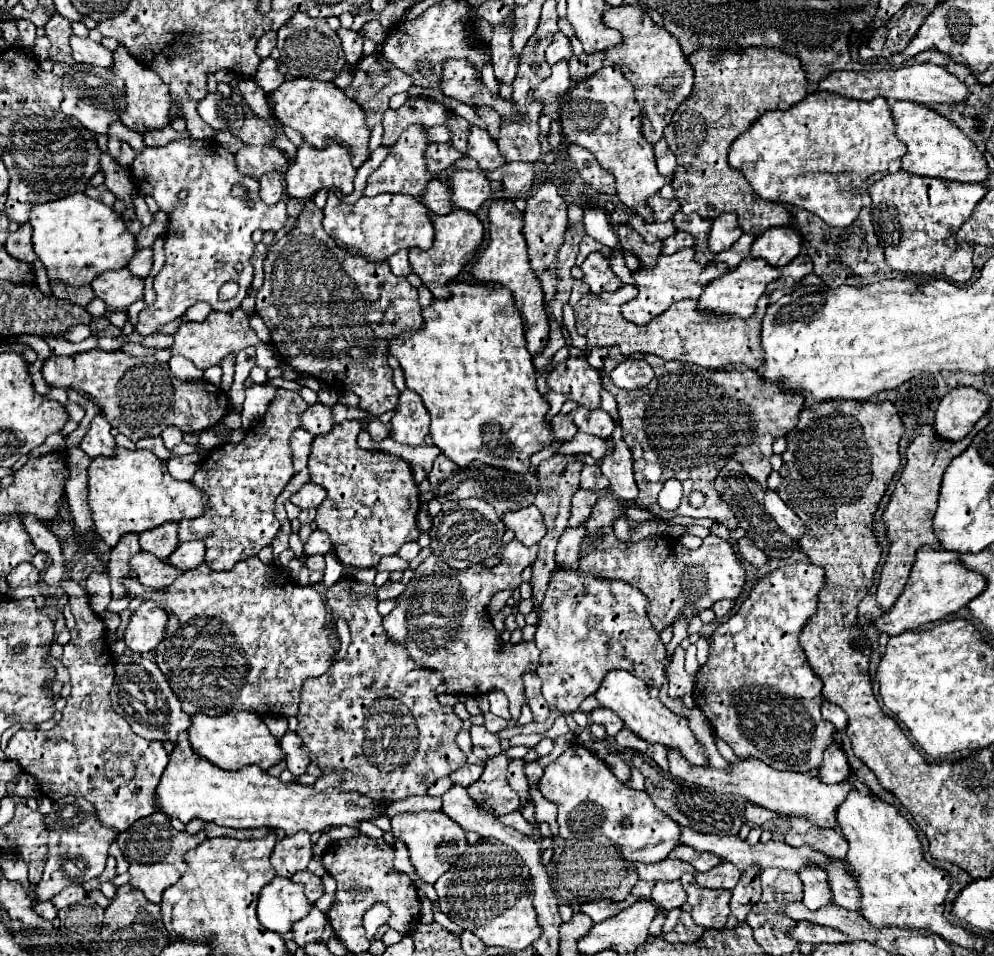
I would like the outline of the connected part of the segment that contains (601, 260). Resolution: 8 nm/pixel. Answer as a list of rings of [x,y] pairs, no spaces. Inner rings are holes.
[[[598,251],[590,253],[580,269],[582,269],[584,281],[590,285],[592,293],[616,291],[622,285],[622,281],[612,273],[612,269],[608,265],[608,259]]]

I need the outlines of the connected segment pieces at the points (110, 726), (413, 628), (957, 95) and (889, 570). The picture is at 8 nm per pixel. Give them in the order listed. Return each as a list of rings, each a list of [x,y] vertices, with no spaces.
[[[86,595],[70,597],[70,611],[76,619],[76,637],[72,637],[68,641],[68,645],[64,645],[62,665],[70,673],[72,693],[68,697],[64,711],[62,711],[62,721],[58,721],[56,727],[48,729],[48,731],[42,731],[42,729],[16,731],[16,735],[10,739],[10,743],[6,747],[6,757],[16,759],[26,773],[34,775],[38,779],[38,783],[42,785],[40,789],[46,797],[50,797],[52,801],[62,799],[66,795],[84,797],[86,801],[90,801],[94,805],[96,817],[100,819],[100,823],[104,823],[106,827],[112,827],[114,831],[120,833],[120,831],[126,831],[136,819],[142,819],[142,817],[148,817],[148,815],[160,811],[156,807],[156,787],[158,787],[160,775],[168,763],[168,753],[160,741],[140,739],[128,727],[128,723],[124,723],[124,719],[120,715],[116,715],[112,701],[110,701],[110,687],[114,683],[114,665],[110,661],[108,647],[106,647],[106,631],[104,631],[102,619],[90,609],[88,597]]]
[[[514,539],[498,549],[498,565],[484,567],[480,561],[466,569],[454,569],[440,557],[430,555],[414,569],[406,591],[394,599],[394,611],[384,617],[386,635],[394,643],[404,645],[418,667],[440,671],[448,685],[446,693],[478,697],[494,689],[502,691],[510,701],[510,715],[516,721],[524,705],[522,675],[536,669],[538,647],[528,641],[504,643],[486,613],[486,605],[494,593],[520,585],[522,569],[536,559],[536,553],[538,545],[524,547]]]
[[[922,63],[922,65],[910,65],[890,71],[836,71],[832,75],[826,75],[818,83],[818,91],[830,91],[838,93],[842,97],[870,101],[874,97],[894,99],[894,101],[912,101],[912,103],[962,103],[966,99],[966,85],[958,81],[952,73],[948,73],[944,67],[934,63]]]
[[[924,425],[920,429],[920,433],[916,435],[916,439],[908,445],[906,467],[902,471],[900,481],[896,483],[896,489],[890,497],[890,503],[882,515],[882,521],[886,527],[886,537],[890,541],[890,549],[888,549],[888,557],[886,557],[886,563],[884,563],[882,573],[880,573],[876,601],[884,611],[886,611],[886,607],[892,607],[892,603],[900,595],[898,591],[902,591],[902,587],[906,585],[916,551],[922,545],[928,545],[932,549],[940,549],[940,543],[932,533],[932,519],[936,513],[936,501],[938,501],[942,475],[944,475],[944,469],[948,467],[948,463],[956,455],[960,455],[970,445],[970,441],[972,441],[972,435],[968,435],[962,441],[956,441],[956,443],[946,441],[946,439],[938,437],[930,425]]]

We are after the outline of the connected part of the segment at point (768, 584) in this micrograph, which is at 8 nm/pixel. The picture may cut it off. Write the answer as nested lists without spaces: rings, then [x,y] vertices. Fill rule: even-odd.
[[[792,563],[792,565],[786,565],[786,567],[780,567],[780,569],[774,569],[770,571],[766,577],[758,579],[758,583],[754,585],[754,589],[750,591],[748,599],[740,603],[740,607],[730,615],[730,619],[726,619],[724,623],[720,623],[716,627],[716,631],[712,633],[710,637],[710,655],[708,655],[708,661],[706,665],[702,665],[696,673],[696,687],[694,687],[694,703],[698,709],[702,709],[708,717],[708,721],[712,723],[712,727],[716,729],[716,735],[720,739],[724,739],[738,757],[756,757],[760,761],[764,761],[766,765],[774,767],[774,769],[784,769],[784,771],[798,771],[798,773],[806,773],[806,771],[812,771],[812,769],[818,769],[820,763],[822,763],[822,751],[834,741],[832,735],[834,735],[834,725],[826,719],[822,719],[820,715],[820,705],[822,705],[822,681],[818,679],[818,675],[810,669],[808,661],[806,661],[806,655],[798,643],[798,635],[806,623],[806,619],[812,615],[812,611],[816,611],[816,603],[818,603],[818,591],[822,589],[824,585],[824,571],[822,567],[816,567],[812,563]]]

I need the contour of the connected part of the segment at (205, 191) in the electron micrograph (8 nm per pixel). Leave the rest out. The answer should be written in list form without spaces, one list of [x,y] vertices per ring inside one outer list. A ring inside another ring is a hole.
[[[182,137],[164,147],[144,145],[130,165],[130,175],[136,189],[144,195],[150,193],[170,221],[164,235],[166,263],[154,277],[156,301],[140,311],[136,331],[142,337],[154,335],[162,325],[184,315],[198,301],[208,301],[216,311],[238,309],[254,277],[254,267],[250,265],[254,243],[250,237],[256,229],[282,229],[288,221],[286,201],[280,199],[276,205],[266,205],[258,195],[258,181],[240,175],[234,155],[214,139]],[[234,183],[242,183],[248,189],[248,197],[254,201],[252,207],[230,195]],[[238,261],[246,265],[240,273],[234,267]],[[226,281],[240,285],[232,301],[218,299],[218,289]]]

